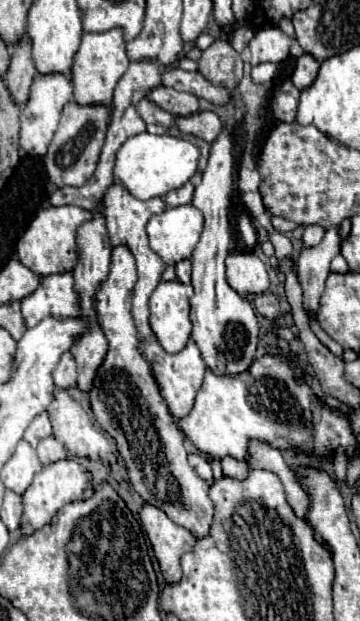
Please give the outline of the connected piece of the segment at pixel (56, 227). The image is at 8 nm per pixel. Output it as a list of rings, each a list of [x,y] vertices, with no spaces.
[[[75,205],[47,207],[47,209],[37,211],[33,221],[29,223],[23,237],[17,243],[19,261],[39,277],[45,277],[45,275],[51,275],[51,273],[73,271],[75,263],[77,263],[75,235],[77,235],[77,229],[87,219],[93,219],[93,211],[87,211],[83,207],[75,207]]]

